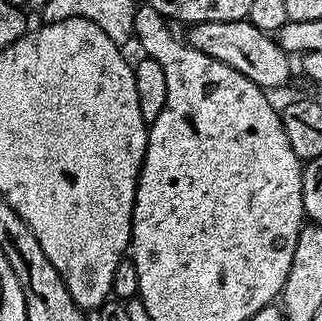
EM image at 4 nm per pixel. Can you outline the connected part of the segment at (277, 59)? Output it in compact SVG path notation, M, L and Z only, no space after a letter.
M249 18L236 21L204 21L193 24L189 28L188 42L191 47L200 49L200 53L208 53L208 57L216 57L216 61L224 61L236 73L244 73L257 87L271 89L282 87L290 79L291 56L280 49L277 38L273 34L256 29Z

